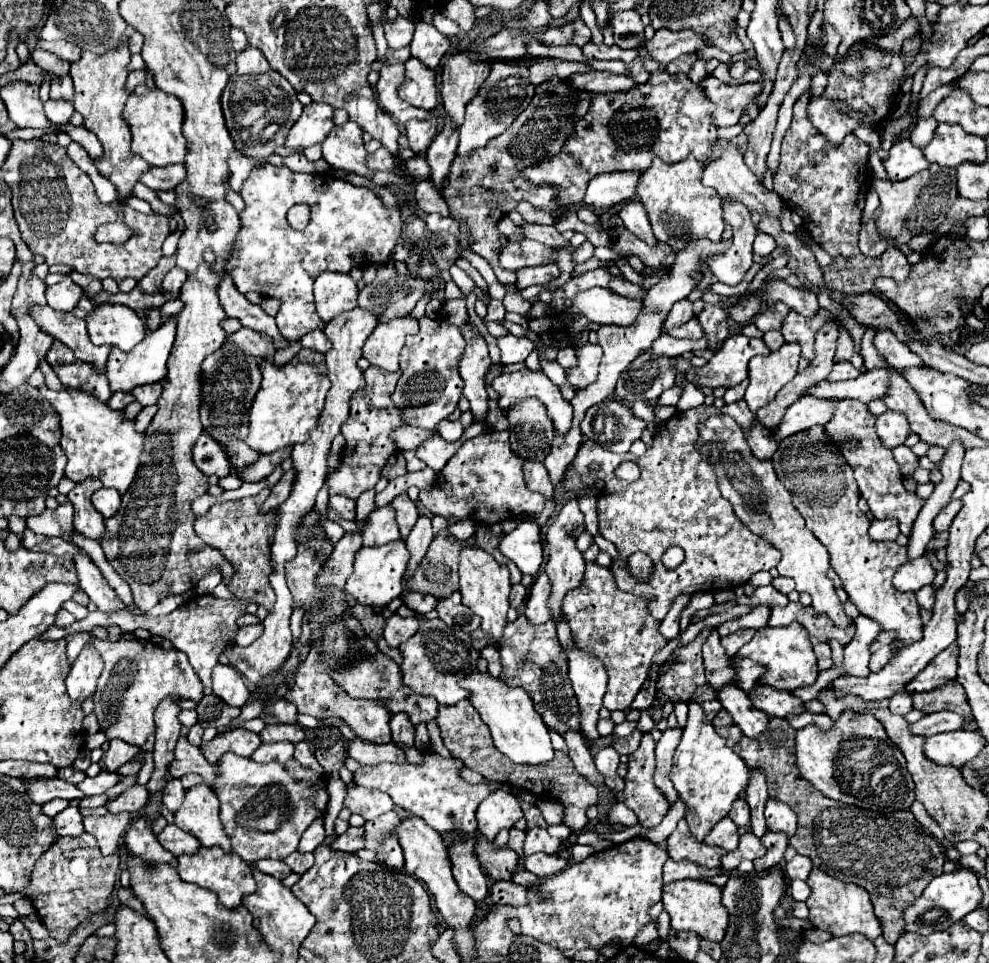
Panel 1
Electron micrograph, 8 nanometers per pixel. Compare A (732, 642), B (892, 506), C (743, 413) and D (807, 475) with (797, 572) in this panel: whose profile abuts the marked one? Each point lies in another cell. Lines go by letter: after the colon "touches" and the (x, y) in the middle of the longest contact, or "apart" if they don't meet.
A: apart
B: apart
C: touches (737, 422)
D: touches (801, 514)

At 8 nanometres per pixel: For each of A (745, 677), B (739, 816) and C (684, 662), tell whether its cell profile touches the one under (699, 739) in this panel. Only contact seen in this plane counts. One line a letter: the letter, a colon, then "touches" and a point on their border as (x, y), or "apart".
A: apart
B: touches (732, 803)
C: touches (702, 708)

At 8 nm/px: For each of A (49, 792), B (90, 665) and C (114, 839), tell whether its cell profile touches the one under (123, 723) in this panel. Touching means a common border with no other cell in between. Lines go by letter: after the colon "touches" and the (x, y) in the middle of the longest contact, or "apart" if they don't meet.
A: apart
B: touches (102, 669)
C: apart

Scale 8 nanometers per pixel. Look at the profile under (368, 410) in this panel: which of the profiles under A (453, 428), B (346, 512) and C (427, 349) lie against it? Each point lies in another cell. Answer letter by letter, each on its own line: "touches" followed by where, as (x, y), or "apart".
A: apart
B: touches (343, 495)
C: touches (394, 401)

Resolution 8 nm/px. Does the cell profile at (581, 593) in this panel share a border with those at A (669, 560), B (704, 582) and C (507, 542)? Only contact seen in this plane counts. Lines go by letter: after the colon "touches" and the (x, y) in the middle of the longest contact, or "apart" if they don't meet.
A: apart
B: touches (634, 593)
C: apart

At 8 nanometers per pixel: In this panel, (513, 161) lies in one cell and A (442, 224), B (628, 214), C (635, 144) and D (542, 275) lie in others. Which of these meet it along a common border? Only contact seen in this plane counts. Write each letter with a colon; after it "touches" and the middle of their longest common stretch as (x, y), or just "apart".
A: touches (454, 219)
B: apart
C: touches (556, 155)
D: touches (514, 282)

